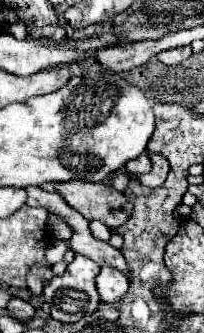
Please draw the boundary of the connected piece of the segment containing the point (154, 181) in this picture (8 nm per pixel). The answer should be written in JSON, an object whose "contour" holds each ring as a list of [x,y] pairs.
{"contour":[[[152,154],[150,160],[152,160],[152,170],[148,174],[138,174],[138,176],[134,174],[134,178],[140,180],[148,188],[158,188],[164,184],[168,176],[168,160],[162,158],[160,154]]]}

